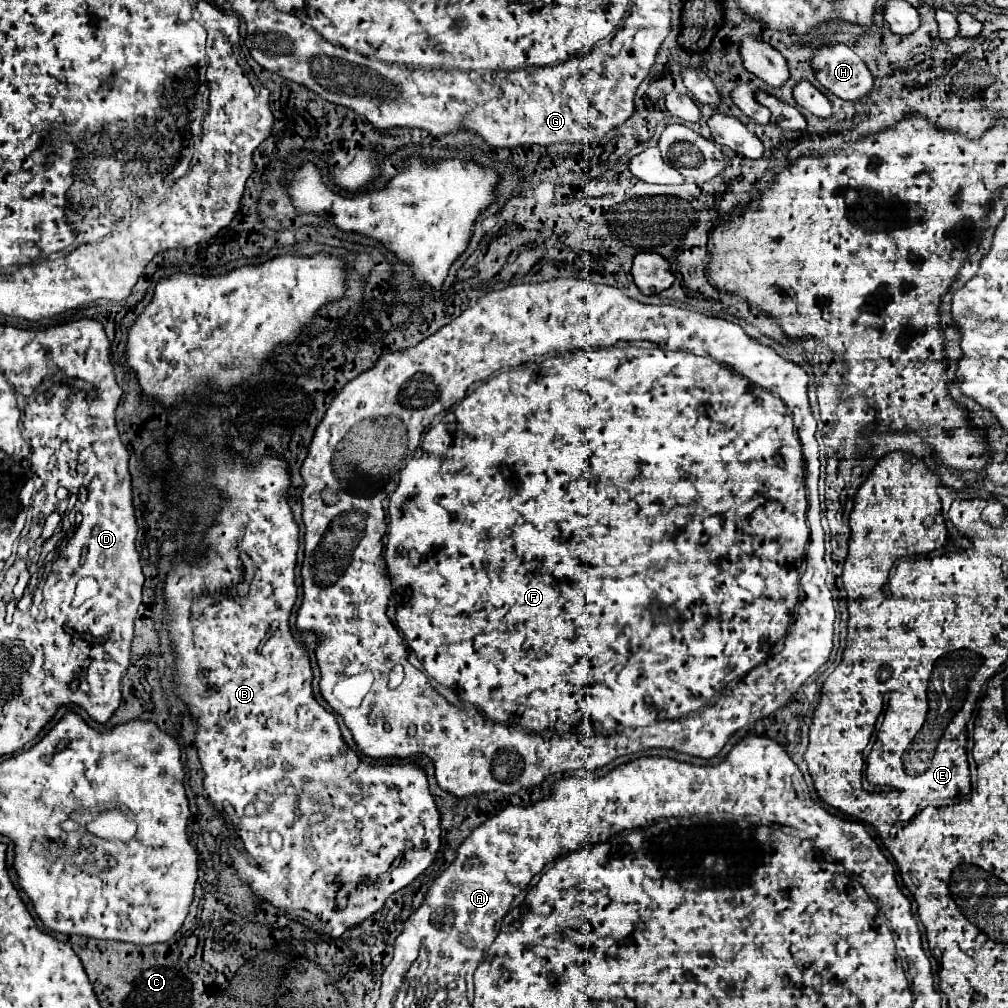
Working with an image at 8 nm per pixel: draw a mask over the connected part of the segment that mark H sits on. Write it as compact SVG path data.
M842 43L814 51L812 71L820 85L836 97L850 101L866 97L874 83L864 61Z

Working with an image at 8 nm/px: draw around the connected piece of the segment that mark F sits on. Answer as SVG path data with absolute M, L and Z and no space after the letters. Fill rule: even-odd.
M568 277L568 279L552 279L552 281L544 281L544 283L524 283L524 285L510 285L510 287L504 287L504 289L500 289L500 291L492 291L492 293L490 293L490 295L484 295L484 297L480 297L480 299L478 299L478 303L476 303L476 305L472 305L472 307L470 307L470 309L466 309L466 311L464 311L464 313L462 313L462 315L460 315L460 317L456 317L456 319L454 319L454 321L452 321L452 323L448 323L448 325L446 325L446 327L442 327L442 329L440 329L440 331L436 331L436 333L434 333L434 335L430 335L430 337L426 337L426 339L424 339L424 341L420 341L420 343L418 343L418 345L416 345L416 347L408 347L408 349L404 349L404 351L398 351L398 353L388 353L388 355L382 355L382 357L380 357L380 361L378 361L378 363L376 363L376 365L374 365L374 367L372 367L372 369L368 369L368 371L366 371L366 373L362 373L362 375L358 375L358 377L356 377L356 379L352 379L352 381L350 381L350 383L348 383L348 385L346 385L346 387L344 387L344 389L342 389L342 391L340 391L340 393L338 393L338 395L336 395L336 397L334 397L334 401L332 401L332 403L330 403L330 407L328 407L328 411L326 411L326 415L324 415L324 419L322 419L322 423L320 423L320 425L318 425L318 429L316 429L316 433L314 433L314 439L312 439L312 445L310 445L310 449L308 449L308 457L306 457L306 459L304 459L304 465L302 465L302 469L300 469L300 471L302 471L302 479L304 479L304 491L302 491L302 505L304 505L304 515L302 515L302 519L304 519L304 527L306 527L306 535L304 535L304 541L306 541L306 549L304 549L304 567L302 567L302 585L304 585L304 601L302 601L302 607L300 607L300 611L298 611L298 621L296 621L296 627L298 627L298 629L300 629L300 631L316 631L316 633L320 633L320 637L322 637L322 641L320 641L320 645L318 645L318 651L316 651L316 659L318 659L318 667L320 667L320 673L322 673L322 679L320 679L320 691L322 691L322 695L324 695L324 699L326 699L326 701L328 701L328 705L330 705L330 707L332 707L332 709L334 709L334 711L336 711L336 713L338 713L338 715L342 715L342 719L344 719L344 723L346 723L346 727L348 727L348 729L350 729L350 731L352 731L352 735L354 735L354 741L356 741L356 743L358 743L358 747L360 747L360 751L362 751L362 753L364 753L364 755L368 755L368 757L374 757L374 759L386 759L386 757L406 757L406 755L416 755L416 753L424 753L424 755L428 755L428 757L430 757L430 759L432 759L432 761L434 761L434 765L436 765L436 779L438 779L438 785L440 785L440 787L442 787L442 789L444 789L444 791L450 791L450 793L454 793L454 795L458 795L458 797L466 797L466 795L472 795L472 793L490 793L490 791L500 791L500 793L504 793L504 795L510 795L510 793L516 793L516 791L520 791L520 789L522 789L522 787L534 787L534 785L540 785L540 783L542 783L542 781L544 781L544 779L546 779L546 777L548 777L548 775L554 775L554 773L558 773L558 771L576 771L576 769L586 769L586 771L596 771L596 769L600 769L600 767L604 767L604 765L608 765L608 763L610 763L610 761L614 761L614 759L616 759L616 757L622 757L622 755L630 755L630 753L638 753L638 751L646 751L646 749L654 749L654 747L660 747L660 749L674 749L674 751L678 751L678 753L686 753L686 755L692 755L692 757L702 757L702 759L712 759L712 757L716 757L716 755L718 755L718 753L720 753L720 749L722 749L722 747L724 747L724 743L726 743L726 741L728 741L728 737L730 737L730 735L732 735L732 733L734 733L734 731L736 731L736 729L738 729L738 727L744 727L744 725L746 725L746 723L750 723L750 721L756 721L756 719L760 719L760 717L766 717L766 715L770 715L770 713L772 713L772 711L776 711L776 709L780 709L780 707L784 707L784 705L786 705L786 703L788 703L788 701L790 701L790 697L792 697L792 695L796 695L796 691L798 691L798 687L800 687L800 685L802 685L802 683L804 683L804 681L806 681L806 679L808 679L808 677L810 677L810 675L812 675L812 673L816 673L816 671L818 671L818 669L820 669L820 665L822 665L822 663L824 663L824 661L826 661L826 659L828 659L828 655L830 655L830 651L832 651L832 635L834 635L834 629L832 629L832 623L834 623L834 617L836 617L836 611L834 611L834 603L832 603L832 595L830 595L830 589L828 589L828 587L826 587L826 564L825 564L825 561L824 561L824 556L825 556L825 545L824 545L824 538L825 538L825 532L824 532L824 530L823 530L823 528L822 528L822 525L821 525L821 514L820 514L820 500L819 500L819 497L818 497L818 482L819 482L819 476L820 476L820 459L819 459L819 446L818 446L818 443L816 443L816 439L814 439L814 431L816 431L816 419L814 419L814 417L812 417L812 411L810 411L810 405L808 405L808 395L806 395L806 393L808 393L808 379L810 379L810 377L808 377L808 375L806 375L806 371L804 371L804 369L802 369L802 367L798 367L798 365L794 365L794 363L788 363L788 361L786 361L786 359L782 359L782 357L780 357L780 355L778 355L778 353L776 353L776 351L774 351L774 349L770 349L770 347L764 347L764 345L760 345L760 343L758 343L758 341L754 341L754 339L750 339L750 337L748 337L748 335L746 335L746 333L744 333L744 331L742 331L742 327L740 327L740 325L734 325L734 323L730 323L730 321L724 321L724 319L714 319L714 317L706 317L706 315L702 315L702 313L696 313L696 311L686 311L686 309L680 309L680 307L674 307L674 305L644 305L644 303L638 303L638 301L634 301L634 299L630 299L630 297L626 297L626 295L624 295L624 293L622 293L622 291L620 291L620 289L616 289L616 287L608 287L608 285L594 285L594 283L588 283L588 281L578 281L578 279L572 279L572 277ZM642 339L646 339L646 341L652 341L652 343L656 343L656 345L658 345L658 347L666 347L666 349L672 349L672 351L664 351L664 349L658 349L658 347L656 347L656 349L638 349L638 347L624 347L624 349L622 349L622 347L612 347L612 345L616 345L616 341L626 341L626 343L632 343L632 341L642 341ZM554 353L564 353L564 355L556 355L556 357L550 357L550 359L546 359L546 361L542 361L542 363L534 363L534 361L536 361L536 359L540 359L540 357L542 357L542 355L554 355ZM500 367L518 367L518 369L512 369L512 371L506 371L506 373L500 373L500 375L498 375L498 377L494 377L494 379L490 379L490 381L488 381L488 383L484 383L484 385L480 385L480 387L478 387L478 389L476 389L476 391L474 391L474 393L470 393L470 395L468 395L468 397L464 397L464 393L466 393L466 391L468 391L468 389L470 389L470 385L472 385L472 383L476 383L476 381L482 381L482 379L486 379L486 377L490 377L490 375L492 375L492 373L494 373L494 371L498 371L498 369L500 369ZM444 409L448 409L448 411L446 411L446 415L444 415L444 417L442 417L442 421L440 421L440 423L438 423L438 425L432 425L432 429L430 429L430 431L428 431L428 433L426 433L426 435L424 435L424 439L422 439L422 445L420 445L420 437L422 437L422 433L424 433L424 431L426 431L426 429L428 429L428 425L430 425L430 423L432 423L432 421L434 421L434 419L432 419L432 417L434 417L434 415L438 415L438 413L442 413L442 411L444 411ZM792 419L794 419L794 425L796 425L796 431L798 431L798 437L800 437L800 443L802 443L802 445L800 445L800 443L798 443L798 439L796 439L796 435L794 435L794 427L792 427ZM386 499L390 499L390 509L388 509L388 543L386 543L386 521L384 521L384 509L382 509L382 503L384 503L384 501L386 501ZM806 543L808 543L808 548L807 548L807 551L806 551L806 557L805 557L805 558L806 558L806 568L805 568L805 569L804 569L804 573L802 573L802 553L804 553L804 547L806 547ZM800 589L802 589L802 595L800 595L800 613L798 613L798 615L796 615L796 619L794 619L794 623L792 623L792 625L790 625L790 621L792 621L792 617L794 617L794 611L796 611L796 605L798 605L798 593L800 593ZM392 591L394 591L394 595L396 595L396 599L398 599L398 611L396 611L396 607L395 607L395 606L390 606L390 601L392 601ZM395 613L396 613L396 625L398 625L398 627L400 627L400 631L402 631L402 633L404 633L404 639L406 639L406 643L408 643L408 647L406 647L406 643L404 643L404 639L403 639L403 638L402 638L402 636L401 636L401 635L400 635L400 633L398 633L398 629L396 629L396 625L394 625L394 623L392 623L392 619L390 619L390 618L395 618ZM782 637L784 637L784 647L782 647L782 649L780 649L780 651L778 651L778 653L774 653L774 647L776 647L776 643L778 643L778 641L780 641L780 639L782 639ZM396 663L402 663L402 667L404 667L404 681L402 681L402 683L400 683L400 687L396 687L396 689L388 689L388 673L390 673L390 669L392 669L392 667L394 667L394 665L396 665ZM356 681L368 681L368 689L360 689L360 685L356 685ZM714 697L716 697L716 703L714 703L714 704L709 704L709 705L708 705L708 703L710 703L710 701L712 701L712 699L714 699ZM666 715L668 715L668 719L676 719L676 717L680 717L680 719L676 719L676 721L674 721L674 723L676 723L676 725L668 725L668 723L666 723ZM580 721L590 721L590 723L592 723L592 725L594 725L594 727L602 727L602 729L604 729L604 731L608 731L608 729L626 729L626 727L644 727L644 725L648 725L648 727L644 727L644 729L626 729L626 731L622 731L622 733L618 733L618 731L614 731L614 733L604 733L604 731L602 731L602 729L590 729L590 731L588 731L588 733L578 733L578 735L568 735L568 737L566 737L566 735L559 735L559 734L558 734L558 733L572 733L572 731L574 731L574 729L576 729L576 727L578 727L578 723L580 723Z

